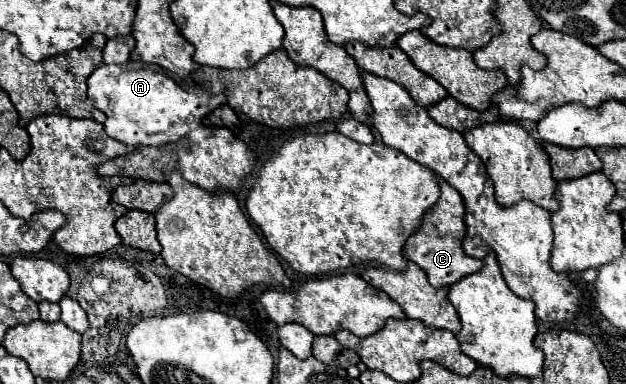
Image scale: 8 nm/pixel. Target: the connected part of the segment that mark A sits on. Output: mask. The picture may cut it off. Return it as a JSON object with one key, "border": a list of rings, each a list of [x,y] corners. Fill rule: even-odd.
{"border":[[[131,60],[121,66],[101,64],[87,78],[87,96],[91,98],[93,106],[107,116],[103,124],[107,136],[129,146],[163,146],[179,142],[179,138],[195,130],[201,122],[205,126],[229,128],[229,130],[235,130],[239,126],[239,118],[225,104],[223,94],[213,96],[201,92],[199,88],[181,88],[175,80],[171,80],[165,74],[163,68],[156,64]]]}

